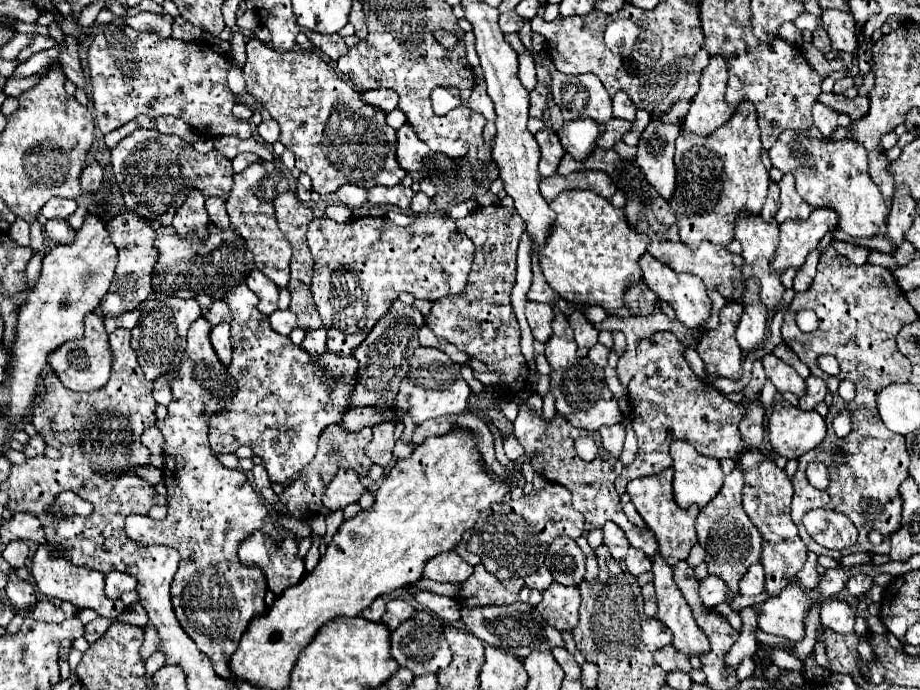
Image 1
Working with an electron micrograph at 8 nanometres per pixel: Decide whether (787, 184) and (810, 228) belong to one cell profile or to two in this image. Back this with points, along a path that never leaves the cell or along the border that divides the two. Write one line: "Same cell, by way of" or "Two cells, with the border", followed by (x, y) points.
Two cells, with the border (779, 224), (784, 223), (788, 220), (808, 219), (809, 215), (811, 215), (811, 213), (814, 211), (814, 208)

